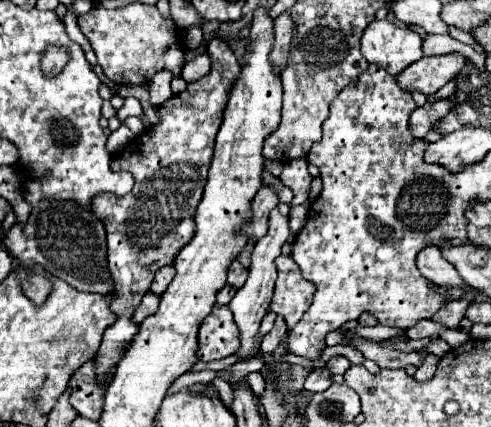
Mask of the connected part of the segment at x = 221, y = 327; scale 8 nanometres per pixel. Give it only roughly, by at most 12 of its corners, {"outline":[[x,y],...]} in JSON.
{"outline":[[214,304],[198,334],[198,360],[238,350],[238,326],[228,306]]}

